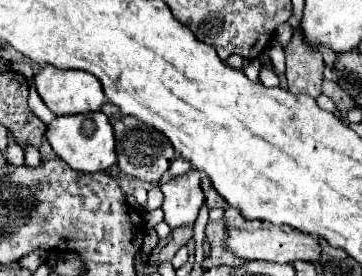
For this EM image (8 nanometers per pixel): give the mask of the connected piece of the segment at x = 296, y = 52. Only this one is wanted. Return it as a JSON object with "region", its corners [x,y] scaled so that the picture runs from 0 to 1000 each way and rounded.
{"region":[[[820,94],[798,167],[787,174],[787,203],[793,203],[787,275],[798,297],[798,333],[854,341],[865,355],[887,348],[898,225],[887,210],[887,188],[859,188],[859,174],[837,159]]]}

